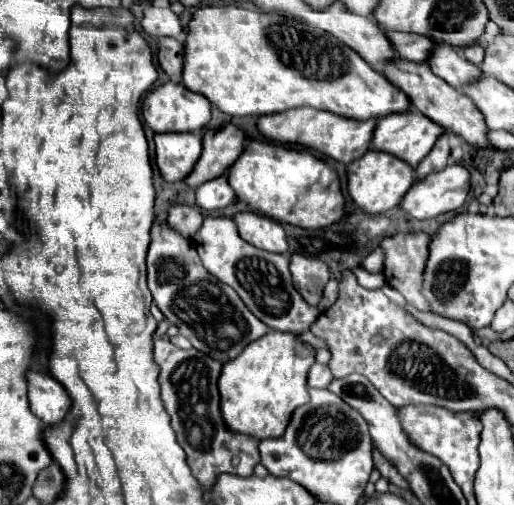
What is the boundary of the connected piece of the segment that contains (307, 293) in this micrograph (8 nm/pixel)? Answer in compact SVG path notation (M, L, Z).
M292 254L290 272L292 272L294 288L300 292L300 296L310 306L318 306L322 298L322 290L330 278L328 266L318 258L306 258L300 254Z

